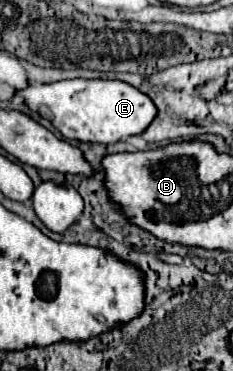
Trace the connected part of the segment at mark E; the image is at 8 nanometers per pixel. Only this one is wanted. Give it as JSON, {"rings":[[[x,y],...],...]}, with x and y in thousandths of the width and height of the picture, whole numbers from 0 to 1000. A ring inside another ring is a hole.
{"rings":[[[253,216],[219,226],[124,221],[116,237],[73,243],[73,259],[124,286],[133,302],[159,302],[210,323],[279,372],[348,383],[442,383],[485,388],[519,372],[605,361],[674,296],[639,259],[511,216]]]}

